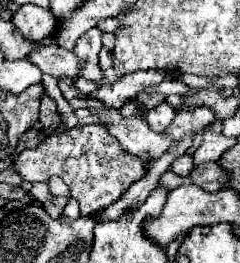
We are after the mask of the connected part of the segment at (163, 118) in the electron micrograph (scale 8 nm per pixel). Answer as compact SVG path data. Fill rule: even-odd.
M162 102L160 106L146 112L146 122L150 124L152 130L164 132L170 126L170 122L174 120L174 116L176 116L176 110L172 106L168 106L166 102Z

